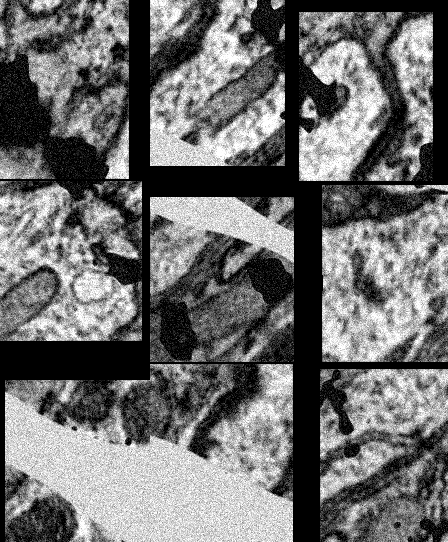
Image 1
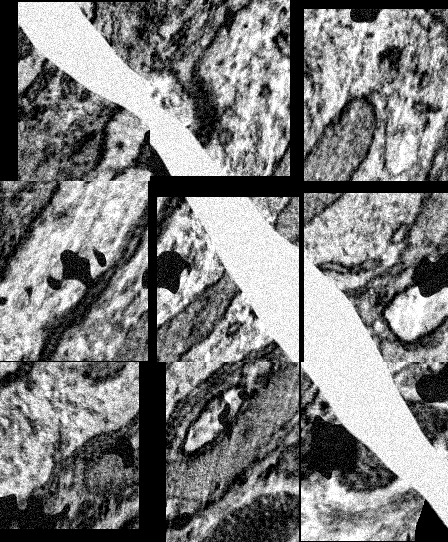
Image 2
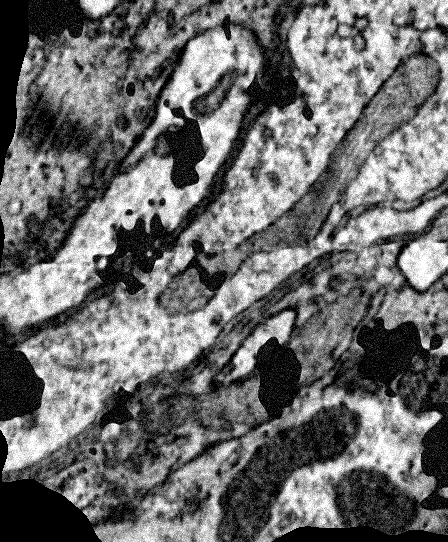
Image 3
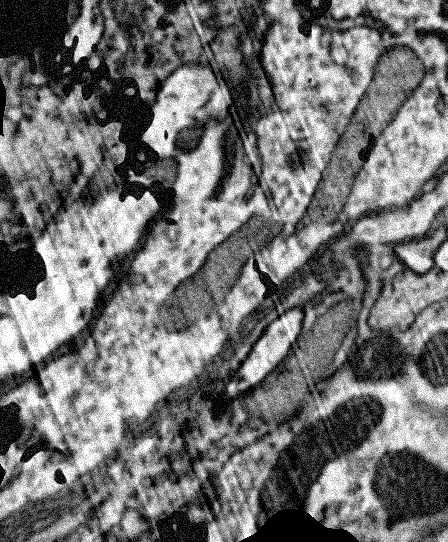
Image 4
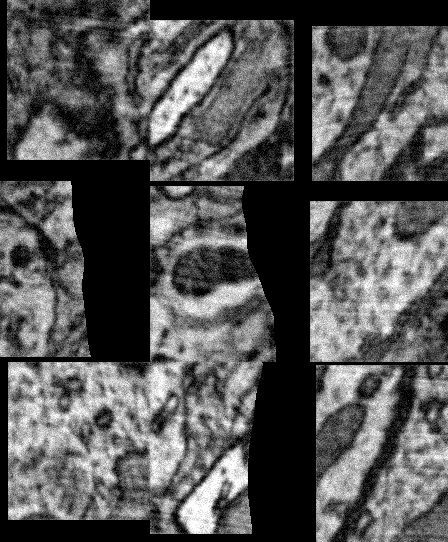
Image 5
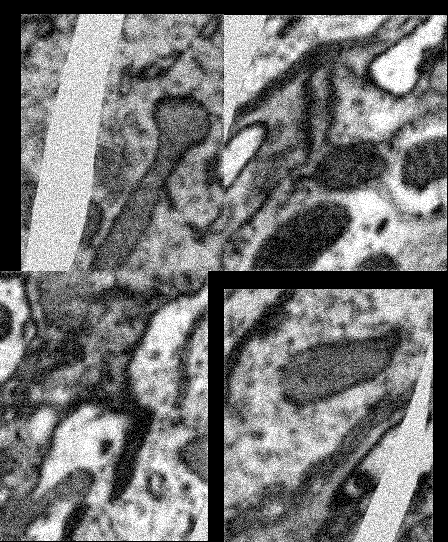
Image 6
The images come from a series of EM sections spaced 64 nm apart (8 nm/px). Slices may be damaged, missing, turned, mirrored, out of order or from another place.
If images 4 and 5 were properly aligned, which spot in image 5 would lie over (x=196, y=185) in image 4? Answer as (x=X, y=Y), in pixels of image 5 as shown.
(x=384, y=421)

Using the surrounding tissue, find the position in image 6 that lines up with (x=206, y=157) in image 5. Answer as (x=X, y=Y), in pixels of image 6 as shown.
(x=240, y=231)

